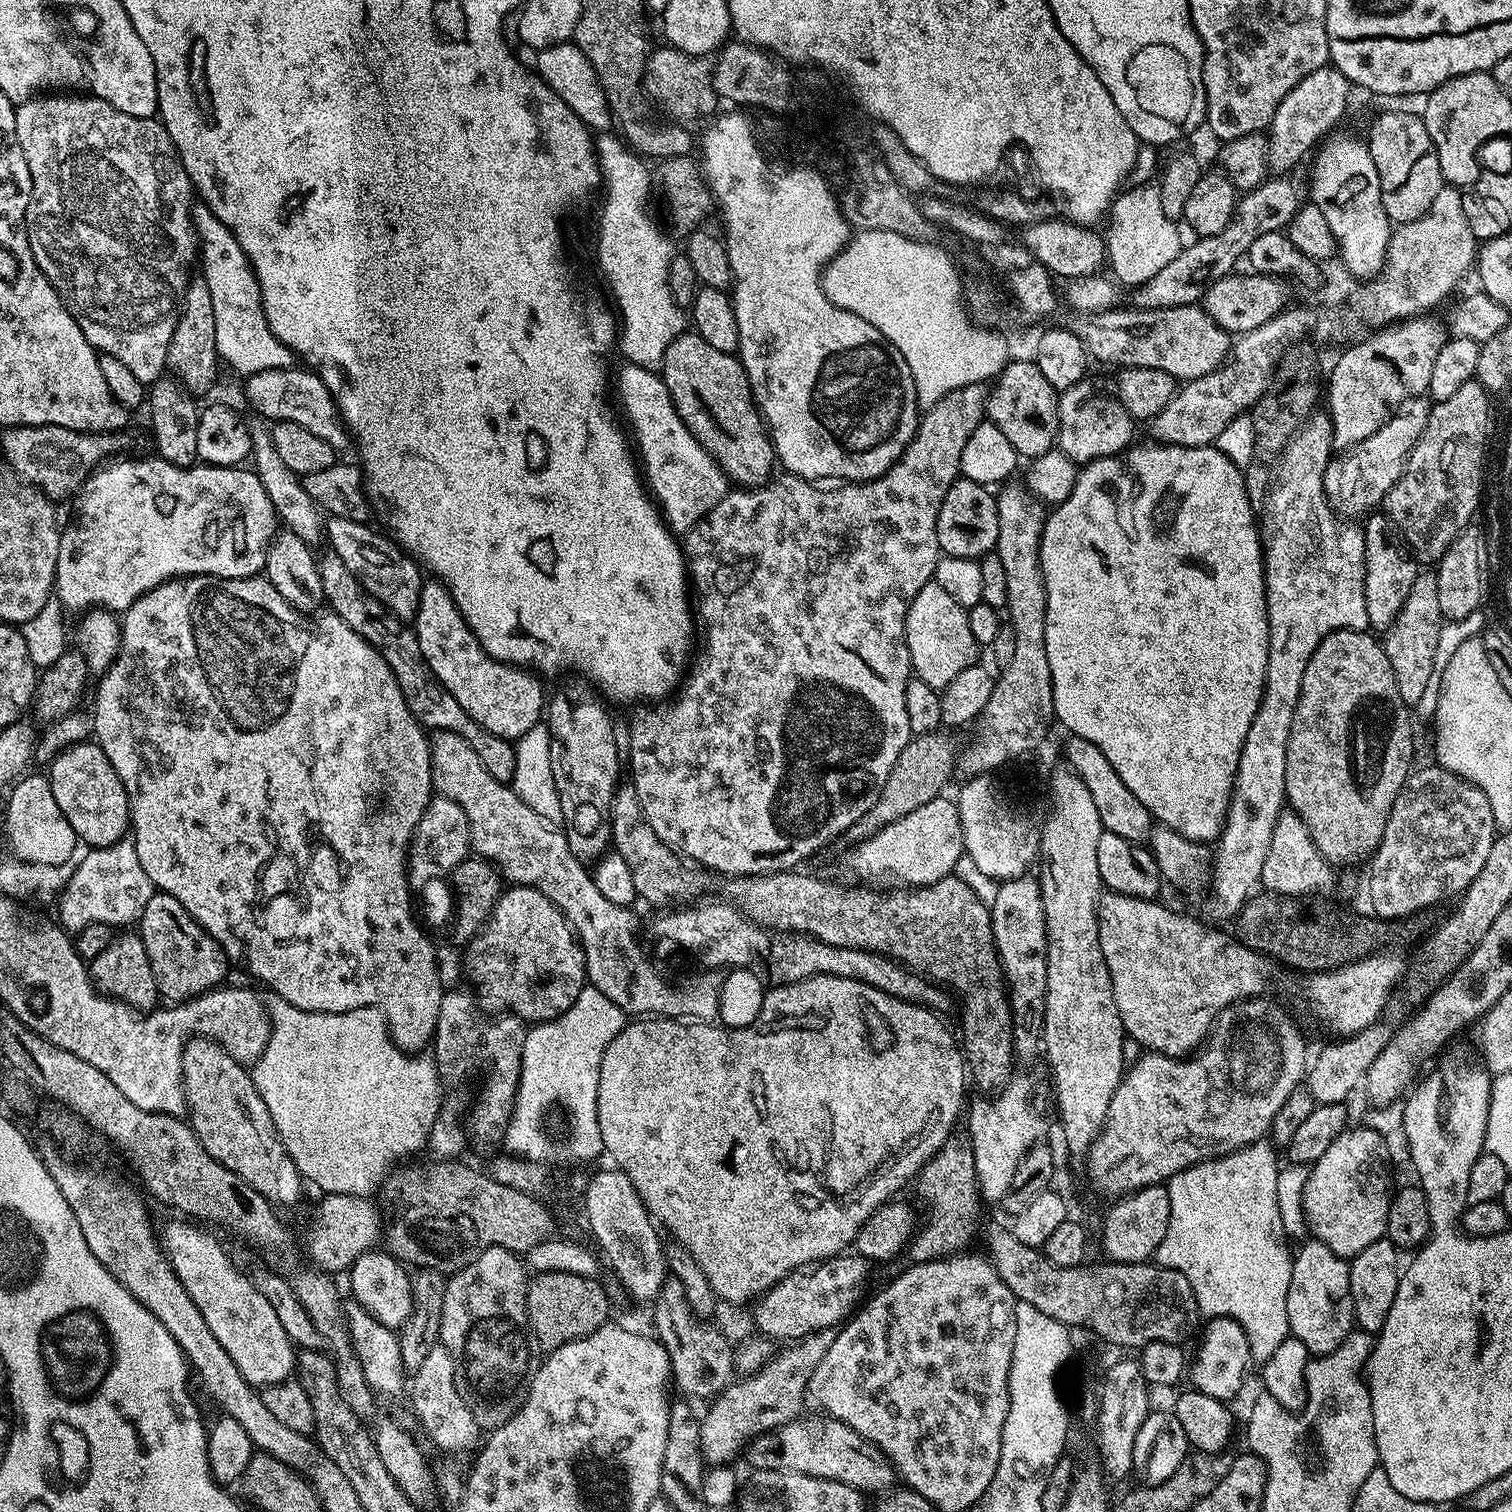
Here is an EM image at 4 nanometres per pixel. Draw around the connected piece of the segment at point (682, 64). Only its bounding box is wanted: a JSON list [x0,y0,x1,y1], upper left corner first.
[642,46,718,122]

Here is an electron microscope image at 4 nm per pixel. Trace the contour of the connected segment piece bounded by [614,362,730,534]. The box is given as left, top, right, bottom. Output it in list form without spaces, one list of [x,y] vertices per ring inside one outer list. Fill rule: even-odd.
[[[629,362],[624,366],[617,376],[615,373],[614,396],[620,399],[619,411],[622,416],[624,411],[626,424],[628,419],[627,427],[638,453],[642,479],[661,511],[664,523],[673,533],[686,533],[722,502],[730,490],[728,474],[682,422],[666,390],[663,375]]]

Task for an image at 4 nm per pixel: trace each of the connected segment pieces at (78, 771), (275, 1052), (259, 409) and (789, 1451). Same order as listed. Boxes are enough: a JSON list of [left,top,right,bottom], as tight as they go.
[[46,742,130,849],[250,994,442,1196],[243,366,350,454],[746,1418,898,1494]]

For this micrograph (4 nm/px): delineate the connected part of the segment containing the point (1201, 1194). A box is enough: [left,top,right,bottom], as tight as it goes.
[1154,1138,1294,1362]

